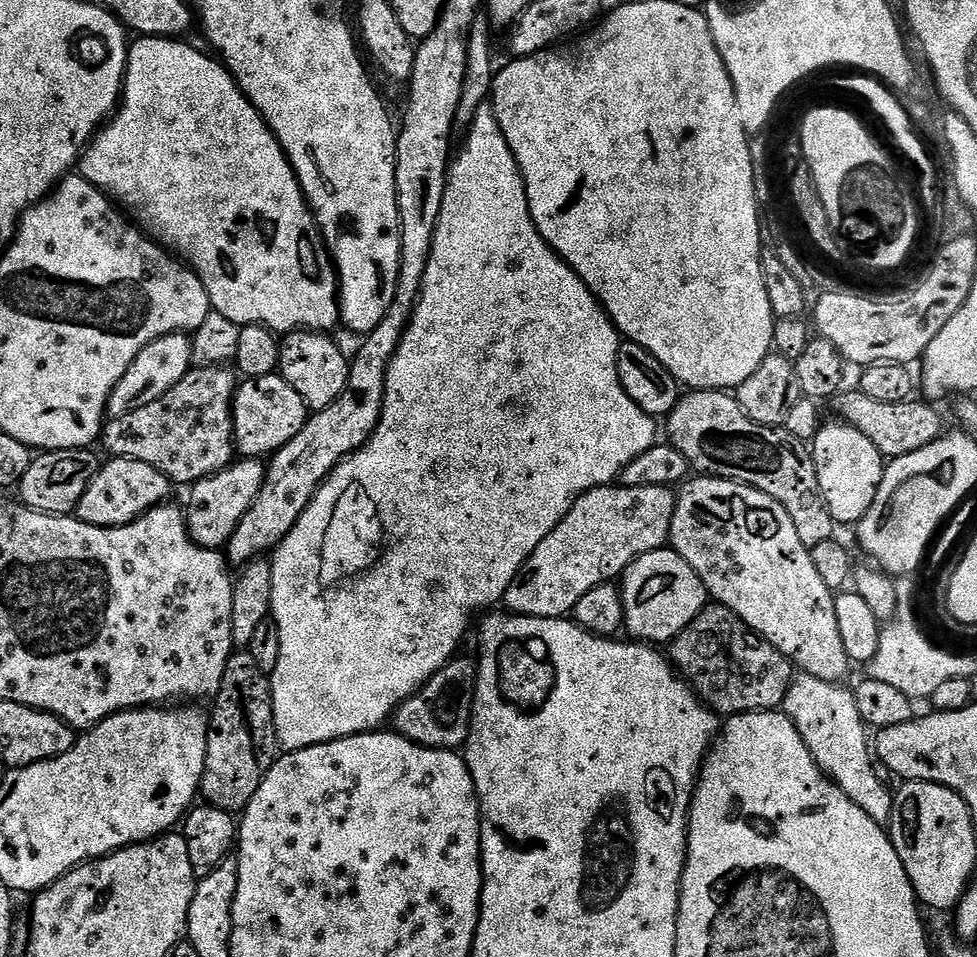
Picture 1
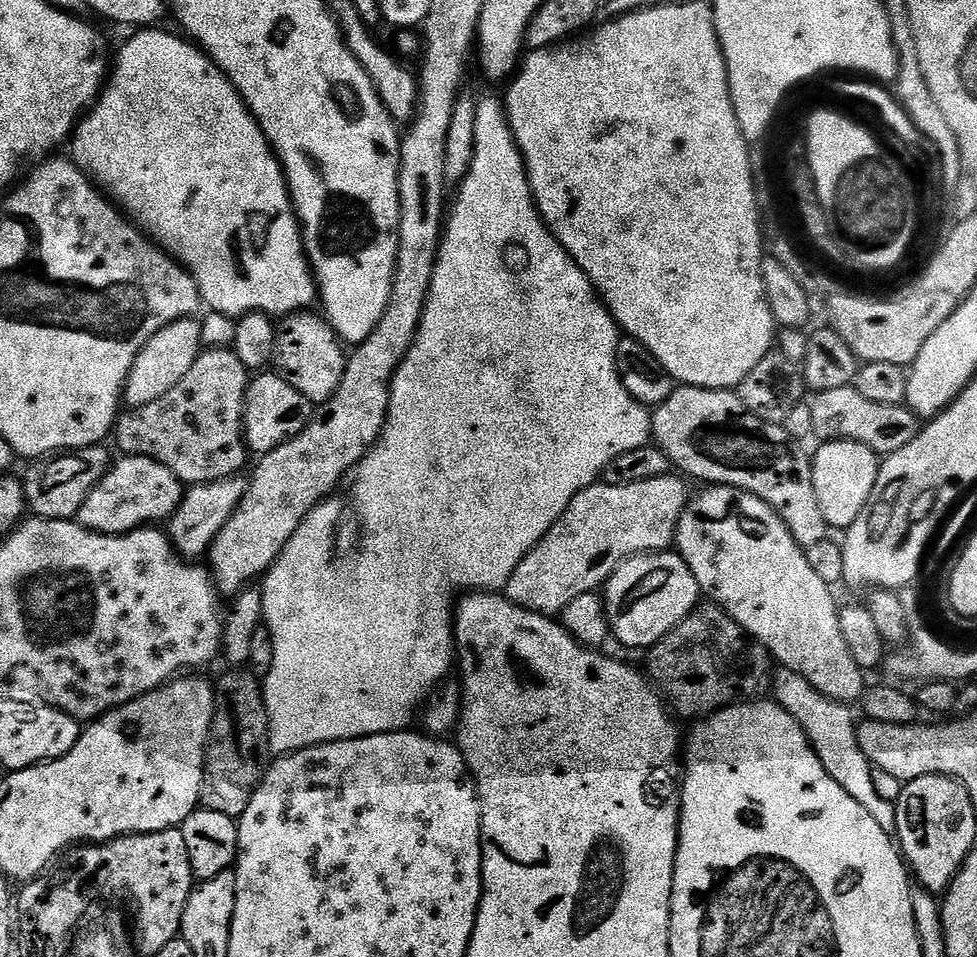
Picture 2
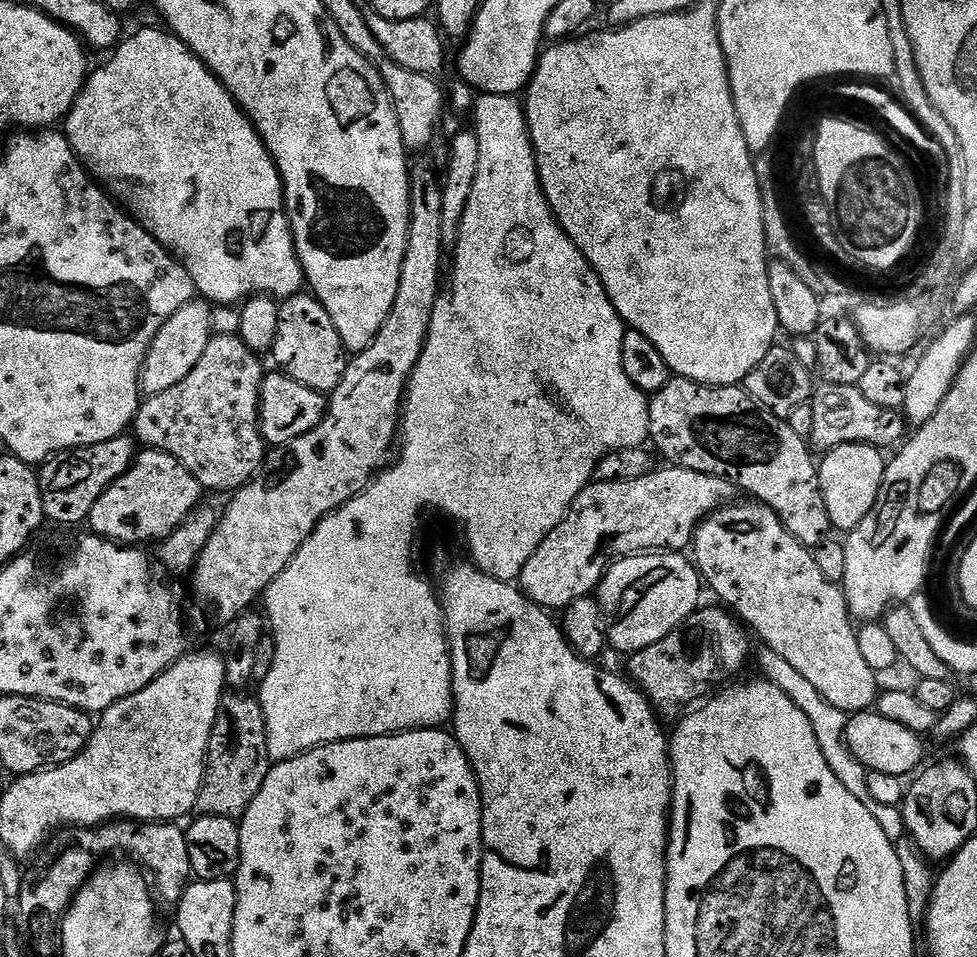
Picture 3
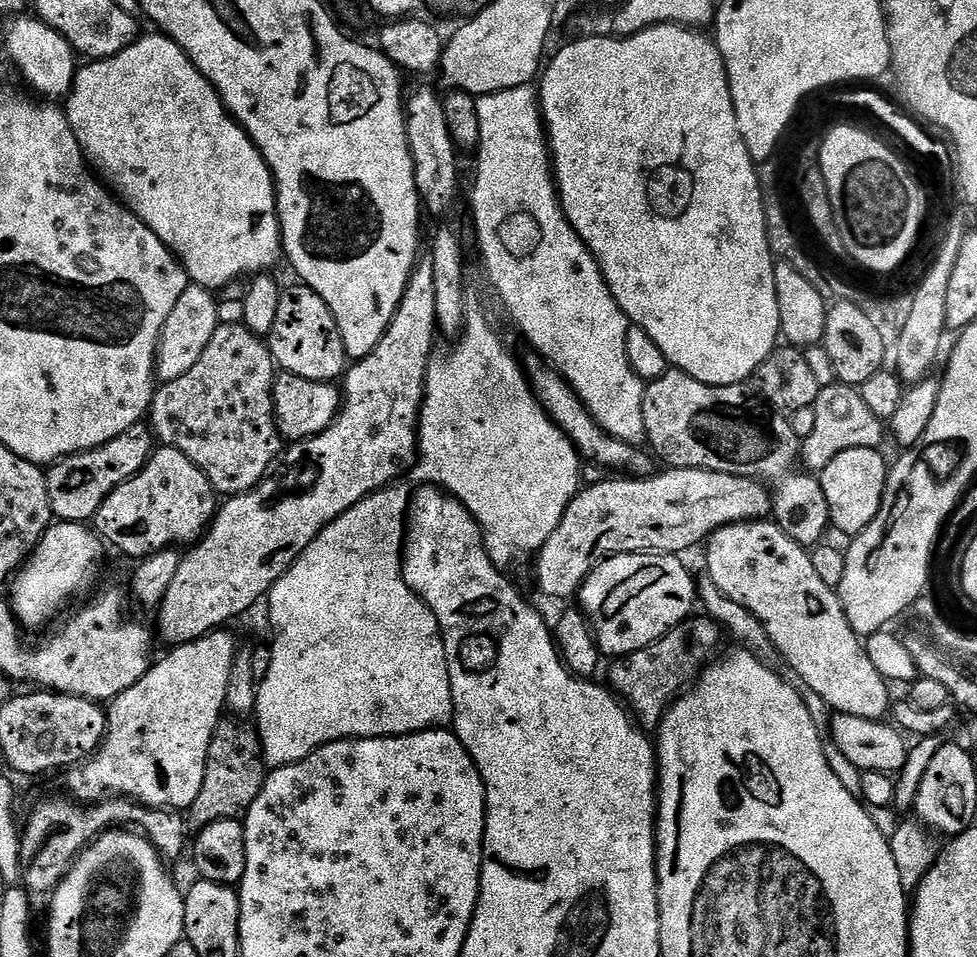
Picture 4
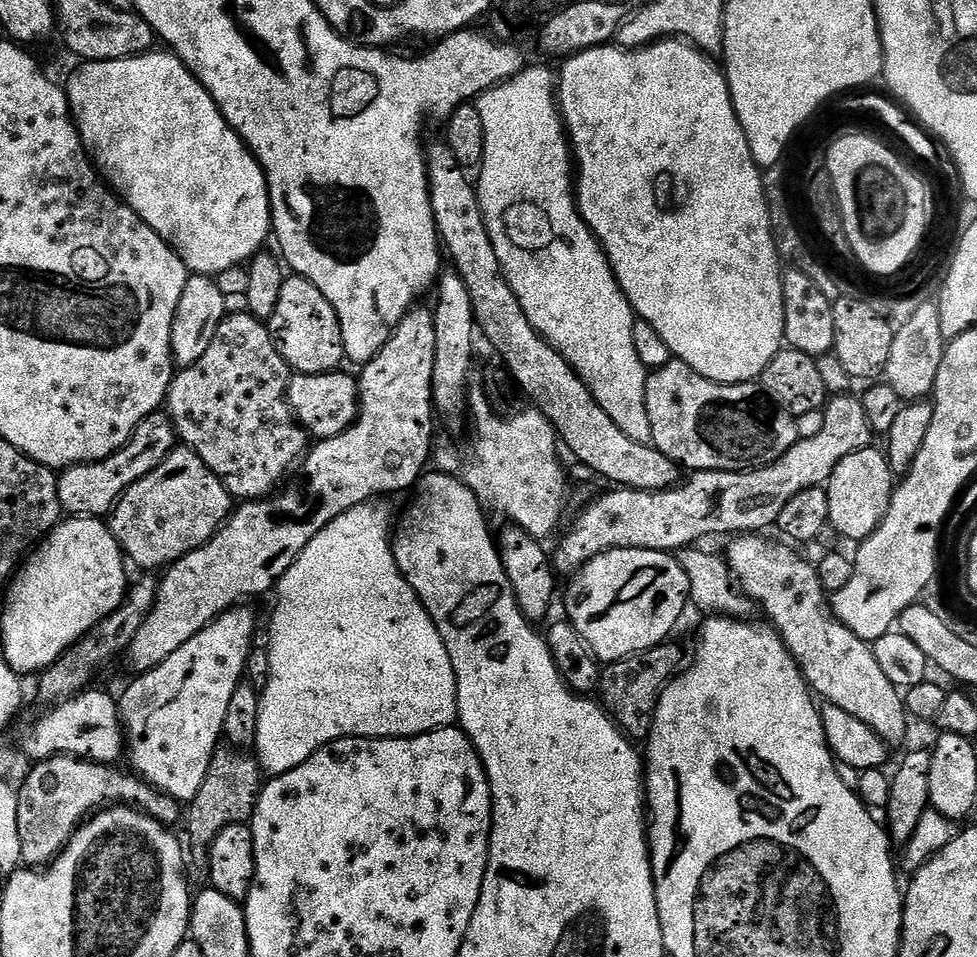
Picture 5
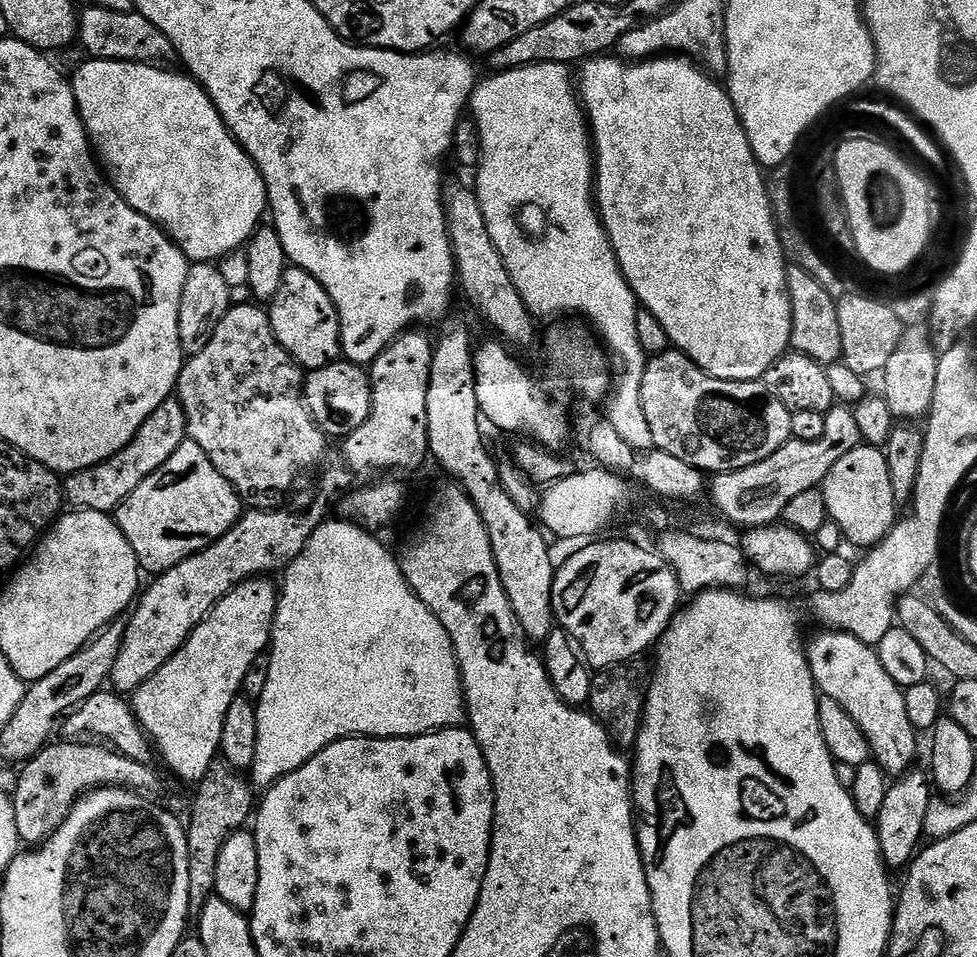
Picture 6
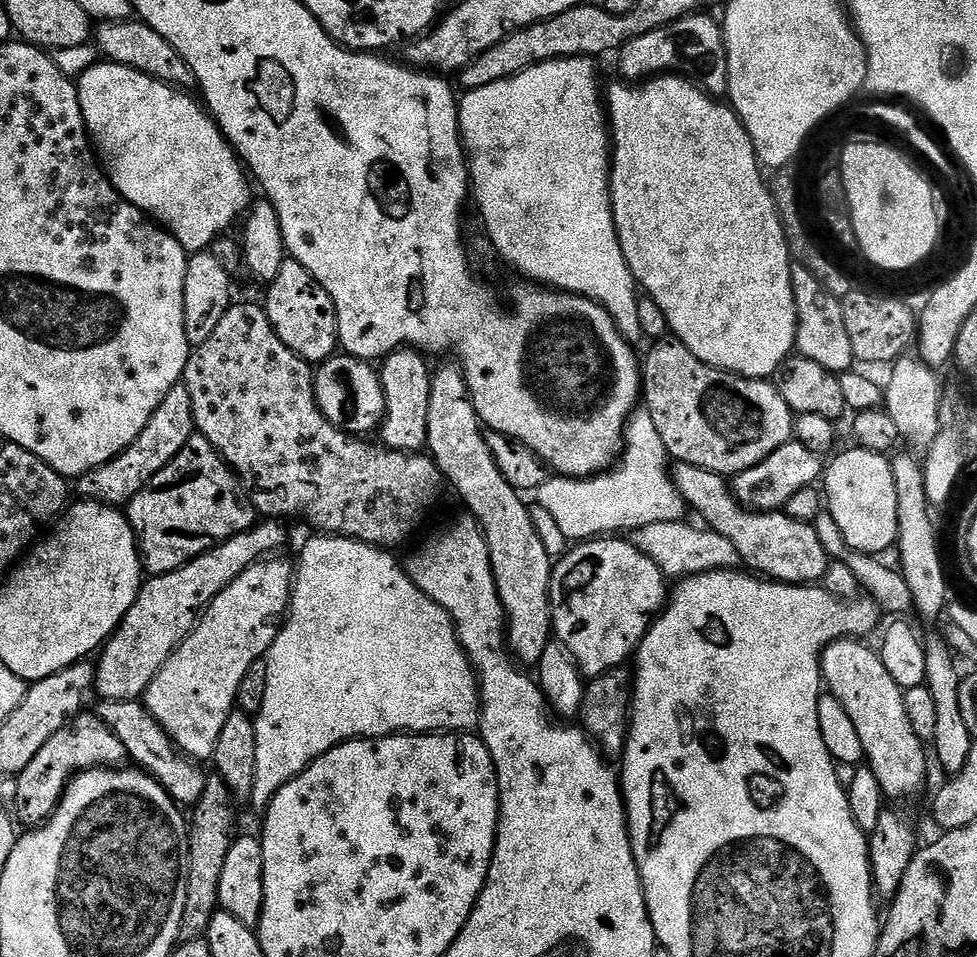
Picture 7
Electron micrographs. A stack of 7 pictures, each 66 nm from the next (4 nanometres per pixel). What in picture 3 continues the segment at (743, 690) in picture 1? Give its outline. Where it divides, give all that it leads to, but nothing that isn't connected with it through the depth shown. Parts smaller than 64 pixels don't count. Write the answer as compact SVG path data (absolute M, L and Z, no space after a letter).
M715 607L697 608L686 622L666 634L662 642L654 642L654 646L646 646L646 650L638 650L627 657L627 675L661 717L671 712L679 713L703 701L717 685L724 686L735 681L748 660L750 664L754 643L749 629L731 611Z

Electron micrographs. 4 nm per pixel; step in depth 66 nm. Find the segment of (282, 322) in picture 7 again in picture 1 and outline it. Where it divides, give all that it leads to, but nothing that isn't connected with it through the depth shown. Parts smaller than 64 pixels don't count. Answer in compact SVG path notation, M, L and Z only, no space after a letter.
M301 330L289 332L280 340L280 366L278 374L294 390L298 390L302 402L312 412L326 410L344 392L348 391L349 357L332 341L326 332L309 332Z

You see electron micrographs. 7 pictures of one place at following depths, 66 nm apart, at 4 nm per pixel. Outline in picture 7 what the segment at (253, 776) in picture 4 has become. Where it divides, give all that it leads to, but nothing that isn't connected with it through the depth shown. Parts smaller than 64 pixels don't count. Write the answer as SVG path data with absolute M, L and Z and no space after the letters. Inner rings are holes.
M209 775L206 790L195 808L190 812L188 829L188 881L184 887L186 910L182 910L180 934L184 940L203 937L208 931L214 914L220 908L218 886L222 882L222 868L236 828L236 807L232 791L221 776ZM233 831L233 832L232 832Z

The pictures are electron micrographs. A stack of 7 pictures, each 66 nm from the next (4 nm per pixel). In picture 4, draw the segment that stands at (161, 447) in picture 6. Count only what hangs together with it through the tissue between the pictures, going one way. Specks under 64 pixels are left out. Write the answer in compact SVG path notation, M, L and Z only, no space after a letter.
M141 422L130 426L126 434L118 434L118 438L106 442L100 448L91 448L88 452L76 452L72 456L64 456L55 461L46 472L53 517L57 521L69 524L91 521L109 494L118 490L122 482L134 478L143 470L157 444L151 427Z

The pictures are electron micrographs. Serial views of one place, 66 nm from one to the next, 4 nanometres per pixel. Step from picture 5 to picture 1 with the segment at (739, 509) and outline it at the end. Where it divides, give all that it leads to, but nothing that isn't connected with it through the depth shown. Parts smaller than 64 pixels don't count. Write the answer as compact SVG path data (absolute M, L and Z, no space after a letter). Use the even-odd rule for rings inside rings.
M858 390L841 391L835 397L836 412L843 423L854 426L854 430L862 430L874 446L886 458L895 458L902 454L910 454L914 450L922 450L930 442L934 442L945 431L944 420L935 412L931 403L923 399L913 398L906 402L877 402ZM662 485L591 488L578 497L566 518L562 518L562 522L558 522L558 526L554 526L554 530L550 530L542 542L538 542L538 550L530 554L514 582L510 582L502 601L503 607L508 607L505 609L509 613L518 616L555 620L567 617L582 594L599 584L615 581L642 554L650 554L669 543L675 505L676 492Z

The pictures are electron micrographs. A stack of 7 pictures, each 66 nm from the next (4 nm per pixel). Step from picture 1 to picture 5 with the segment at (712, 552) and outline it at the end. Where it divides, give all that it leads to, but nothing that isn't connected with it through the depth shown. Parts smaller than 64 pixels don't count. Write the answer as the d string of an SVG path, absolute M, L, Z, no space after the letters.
M740 534L731 541L732 545L729 546L728 552L726 551L726 567L733 580L736 581L741 592L745 596L750 597L753 605L764 607L764 612L767 619L770 621L773 628L779 632L780 637L784 639L784 644L790 650L792 657L796 659L796 664L800 667L800 672L804 675L804 679L807 680L809 688L821 701L833 704L834 706L842 706L842 710L846 710L846 714L854 714L854 718L859 718L861 722L866 722L866 726L870 726L870 730L874 730L884 740L884 743L889 746L895 746L900 744L908 736L908 724L910 725L910 717L908 710L904 706L904 698L901 689L894 686L894 682L890 682L890 678L886 678L886 674L882 674L882 666L878 666L878 658L874 658L869 641L860 640L856 635L849 630L847 626L836 616L832 611L832 602L829 593L825 592L822 582L818 578L815 567L810 563L807 564L802 557L796 552L791 552L787 548L787 543L779 544L776 540L767 540L767 535L764 534Z

